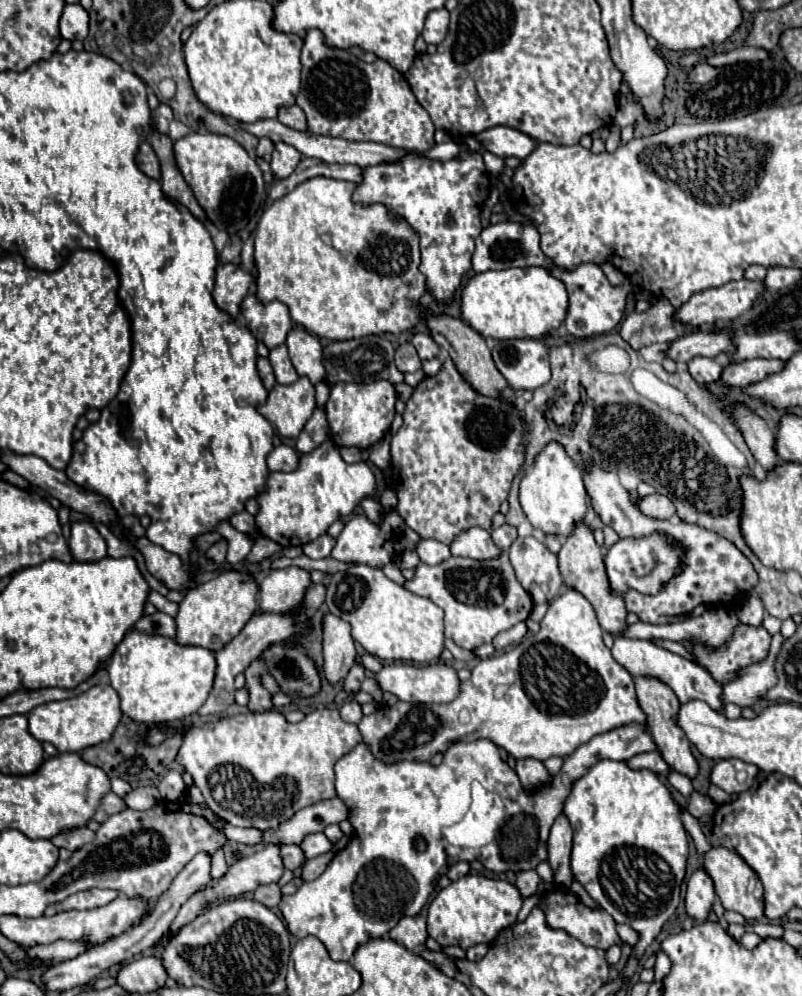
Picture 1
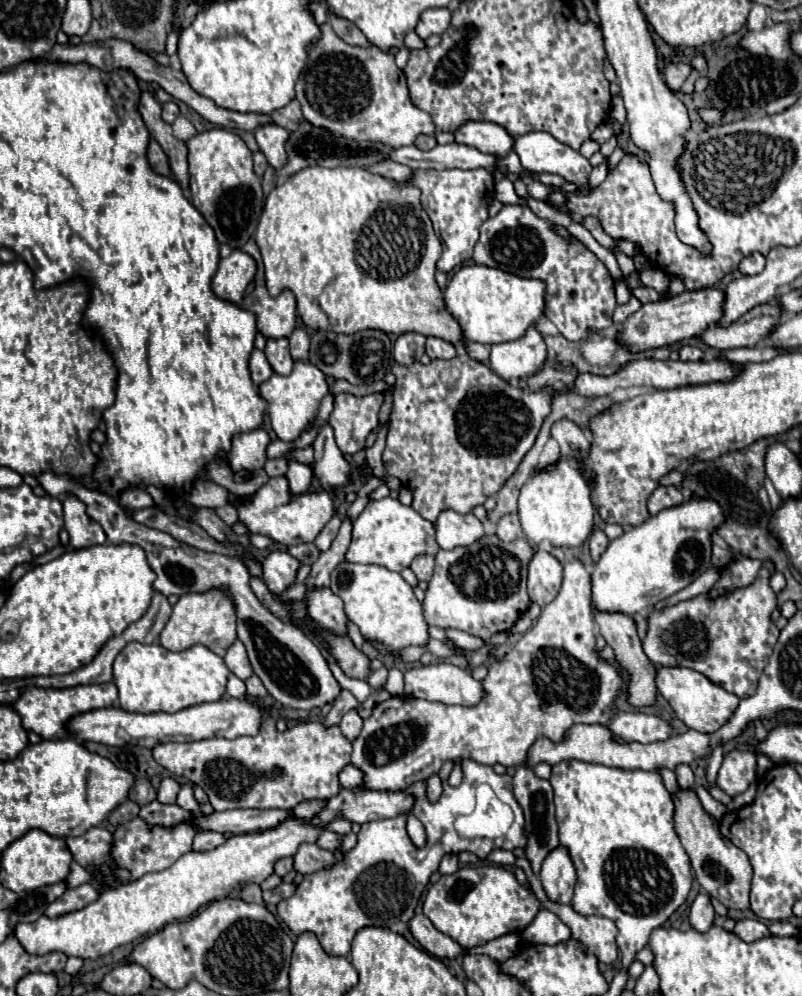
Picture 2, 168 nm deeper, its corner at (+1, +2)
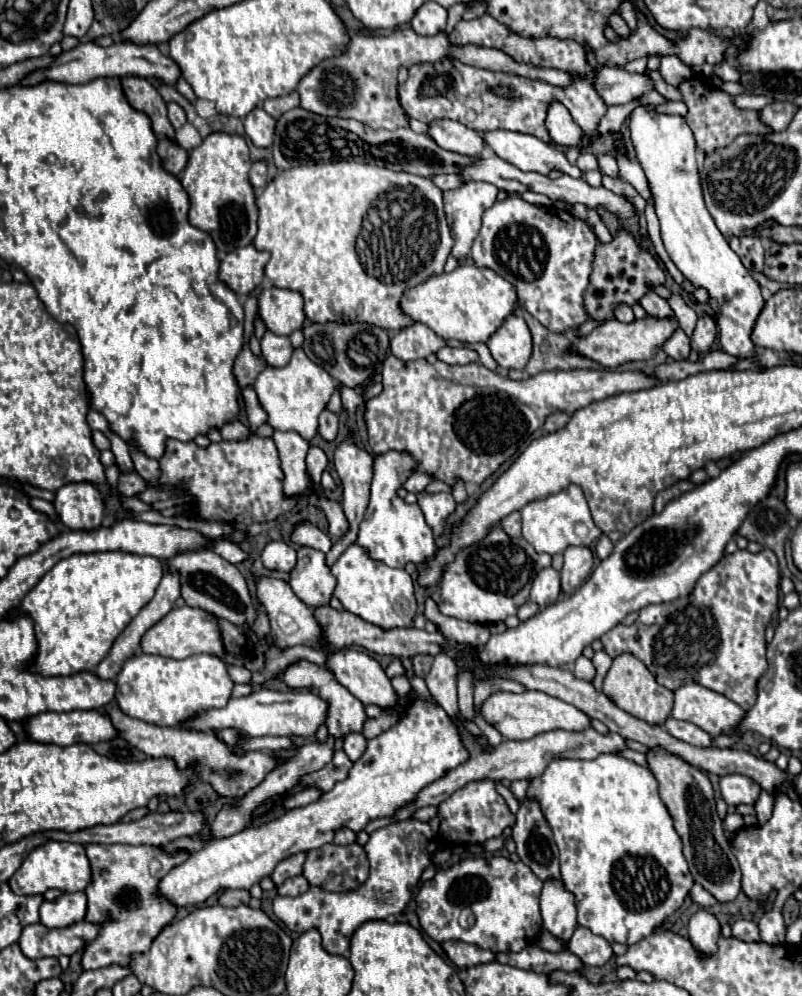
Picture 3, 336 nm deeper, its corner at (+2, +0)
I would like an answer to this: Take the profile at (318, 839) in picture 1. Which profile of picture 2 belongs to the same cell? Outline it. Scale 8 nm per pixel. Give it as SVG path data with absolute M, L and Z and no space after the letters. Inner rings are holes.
M322 832L320 840L316 844L324 850L338 850L340 844L342 844L342 836L336 834L336 832Z

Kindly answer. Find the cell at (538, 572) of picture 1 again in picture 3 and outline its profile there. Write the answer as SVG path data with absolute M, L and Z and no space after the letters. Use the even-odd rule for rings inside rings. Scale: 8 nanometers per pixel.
M543 568L537 578L533 580L531 588L531 600L537 602L541 608L547 608L555 604L561 596L561 586L559 586L559 572L555 568Z

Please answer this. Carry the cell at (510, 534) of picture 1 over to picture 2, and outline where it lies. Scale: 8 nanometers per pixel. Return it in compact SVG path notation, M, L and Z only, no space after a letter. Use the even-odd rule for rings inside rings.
M506 514L500 518L500 522L496 524L496 534L504 540L504 542L512 542L516 538L522 538L522 528L520 528L520 520L518 514Z

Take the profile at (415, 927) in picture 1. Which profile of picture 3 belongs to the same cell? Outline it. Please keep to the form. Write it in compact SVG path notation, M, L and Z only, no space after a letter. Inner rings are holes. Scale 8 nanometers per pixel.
M451 940L451 942L441 942L441 948L445 950L445 954L449 956L449 960L459 966L459 968L469 968L469 966L477 966L483 962L493 962L495 954L489 950L481 950L473 944L467 942L459 942L459 940Z

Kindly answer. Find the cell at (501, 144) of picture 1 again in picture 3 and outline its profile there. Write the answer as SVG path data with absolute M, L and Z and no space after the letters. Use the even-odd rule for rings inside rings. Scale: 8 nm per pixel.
M435 120L429 124L429 136L445 150L463 154L463 156L479 156L485 148L483 134L477 130L471 130L455 120Z

